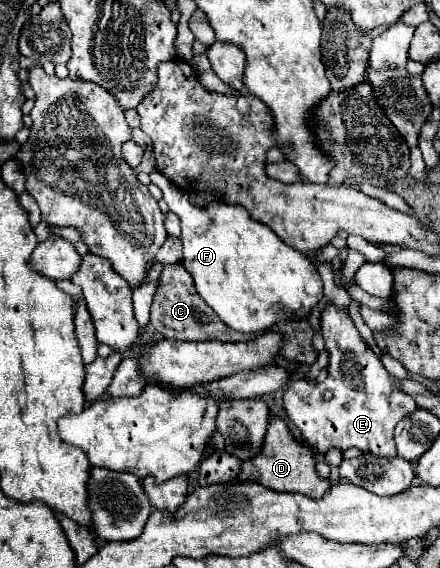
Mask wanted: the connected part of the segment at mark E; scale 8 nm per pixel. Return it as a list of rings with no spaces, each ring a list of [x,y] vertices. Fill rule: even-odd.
[[[325,306],[321,314],[321,334],[329,352],[325,382],[317,386],[291,382],[283,396],[283,408],[291,422],[299,428],[303,444],[321,456],[331,448],[341,452],[359,448],[361,452],[371,452],[373,456],[395,458],[393,430],[399,420],[419,410],[417,402],[399,388],[397,380],[361,340],[349,314],[343,314],[333,306]],[[323,392],[331,392],[333,398],[323,402]]]

